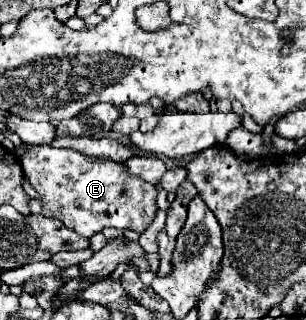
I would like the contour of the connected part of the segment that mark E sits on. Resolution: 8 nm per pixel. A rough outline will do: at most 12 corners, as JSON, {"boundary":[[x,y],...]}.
{"boundary":[[34,146],[42,216],[78,236],[142,234],[156,188],[122,162]]}

